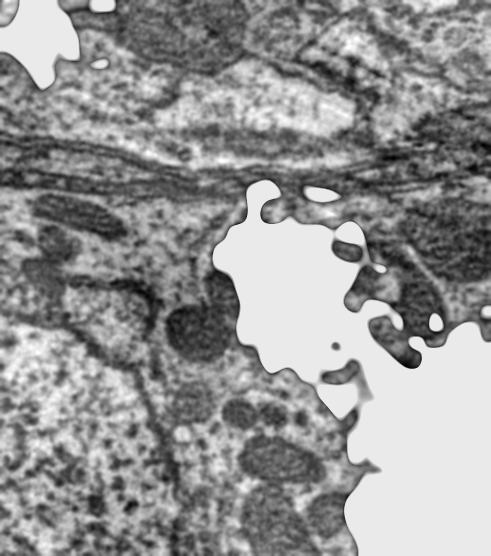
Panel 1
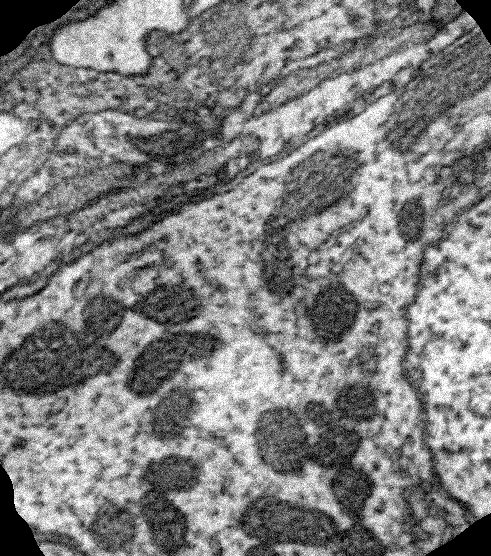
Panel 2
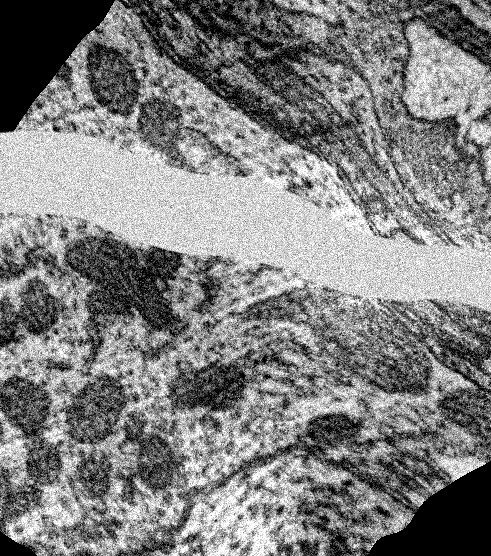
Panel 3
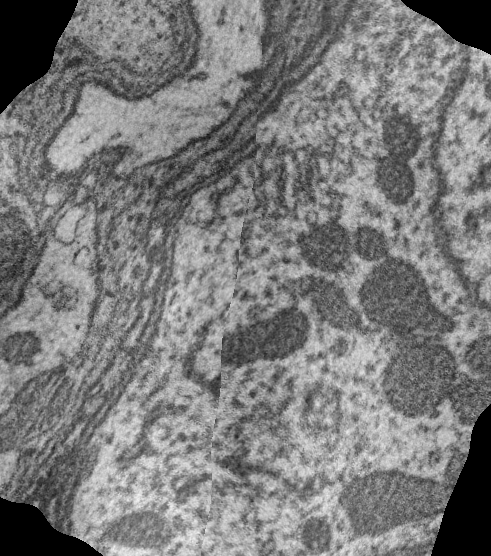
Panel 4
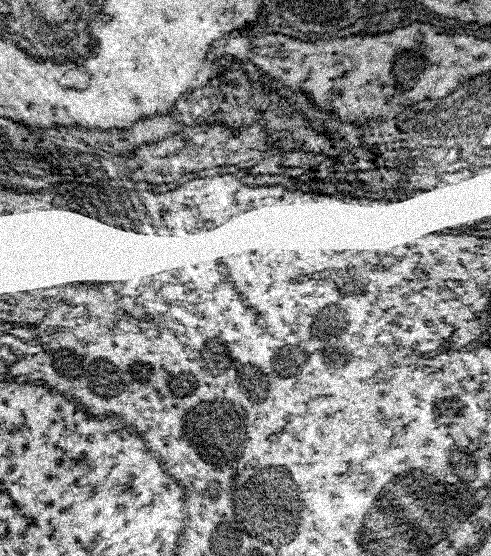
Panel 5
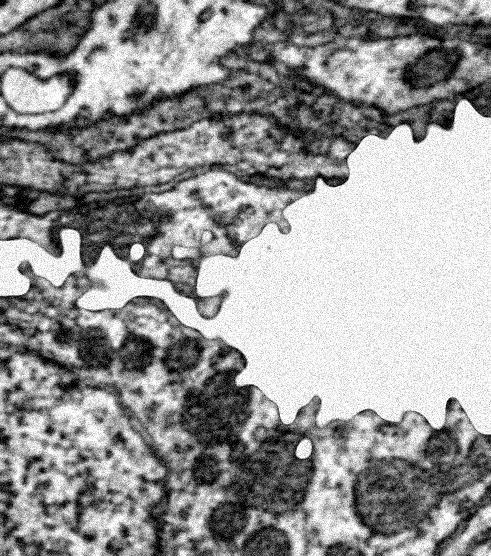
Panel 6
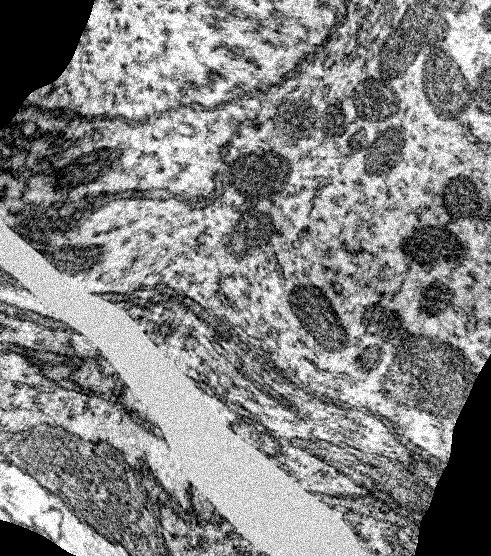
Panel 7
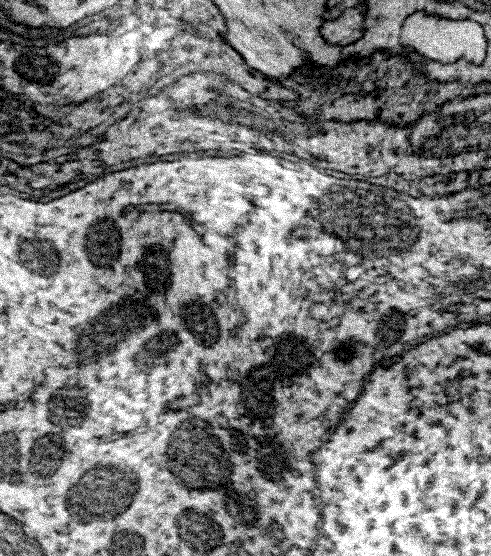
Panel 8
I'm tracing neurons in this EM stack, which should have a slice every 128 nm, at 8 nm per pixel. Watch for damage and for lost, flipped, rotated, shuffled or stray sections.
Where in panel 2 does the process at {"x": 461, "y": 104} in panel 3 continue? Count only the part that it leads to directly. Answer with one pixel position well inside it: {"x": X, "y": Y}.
{"x": 113, "y": 41}

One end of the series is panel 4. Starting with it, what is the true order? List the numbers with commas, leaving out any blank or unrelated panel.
4, 5, 6, 8, 3, 2, 7, 1

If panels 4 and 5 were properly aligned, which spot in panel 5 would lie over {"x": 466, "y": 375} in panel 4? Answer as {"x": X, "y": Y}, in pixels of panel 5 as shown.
{"x": 240, "y": 544}

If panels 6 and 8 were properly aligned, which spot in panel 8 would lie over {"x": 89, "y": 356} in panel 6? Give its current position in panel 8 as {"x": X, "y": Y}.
{"x": 392, "y": 347}

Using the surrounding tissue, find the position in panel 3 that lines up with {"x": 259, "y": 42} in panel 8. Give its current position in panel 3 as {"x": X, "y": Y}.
{"x": 421, "y": 93}

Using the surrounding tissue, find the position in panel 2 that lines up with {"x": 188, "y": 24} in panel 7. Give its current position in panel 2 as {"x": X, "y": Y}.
{"x": 477, "y": 330}

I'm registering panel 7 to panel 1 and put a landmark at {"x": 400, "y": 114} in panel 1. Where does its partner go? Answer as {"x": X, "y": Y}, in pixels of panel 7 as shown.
{"x": 327, "y": 466}

